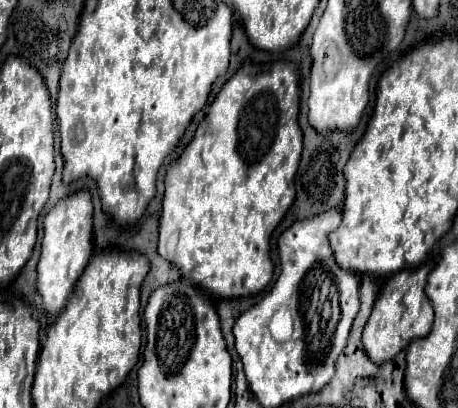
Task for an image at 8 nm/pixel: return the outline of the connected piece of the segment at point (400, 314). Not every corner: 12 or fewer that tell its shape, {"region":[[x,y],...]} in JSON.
{"region":[[427,265],[397,273],[363,329],[373,363],[429,335]]}

